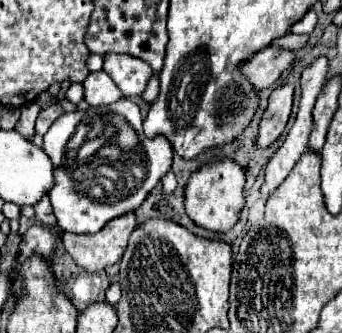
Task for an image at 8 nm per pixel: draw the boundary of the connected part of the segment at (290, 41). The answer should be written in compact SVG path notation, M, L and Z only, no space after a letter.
M286 34L286 36L278 38L278 40L274 40L272 44L276 44L276 46L282 46L282 48L300 50L300 48L304 48L304 46L308 44L308 40L310 40L310 36L296 36L296 34Z

